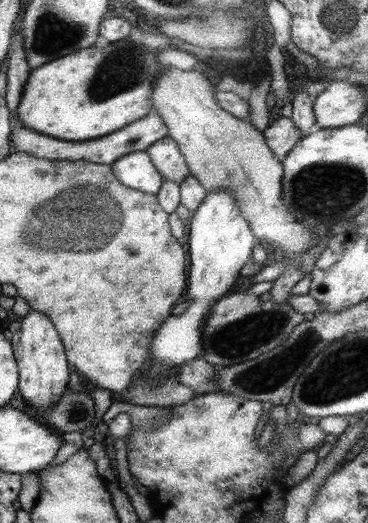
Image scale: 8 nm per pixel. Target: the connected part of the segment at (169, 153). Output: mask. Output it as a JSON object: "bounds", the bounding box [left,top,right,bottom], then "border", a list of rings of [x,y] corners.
{"bounds":[146,136,190,184],"border":[[[168,136],[150,146],[146,152],[150,155],[157,171],[167,180],[176,181],[179,184],[190,173],[178,144]]]}

